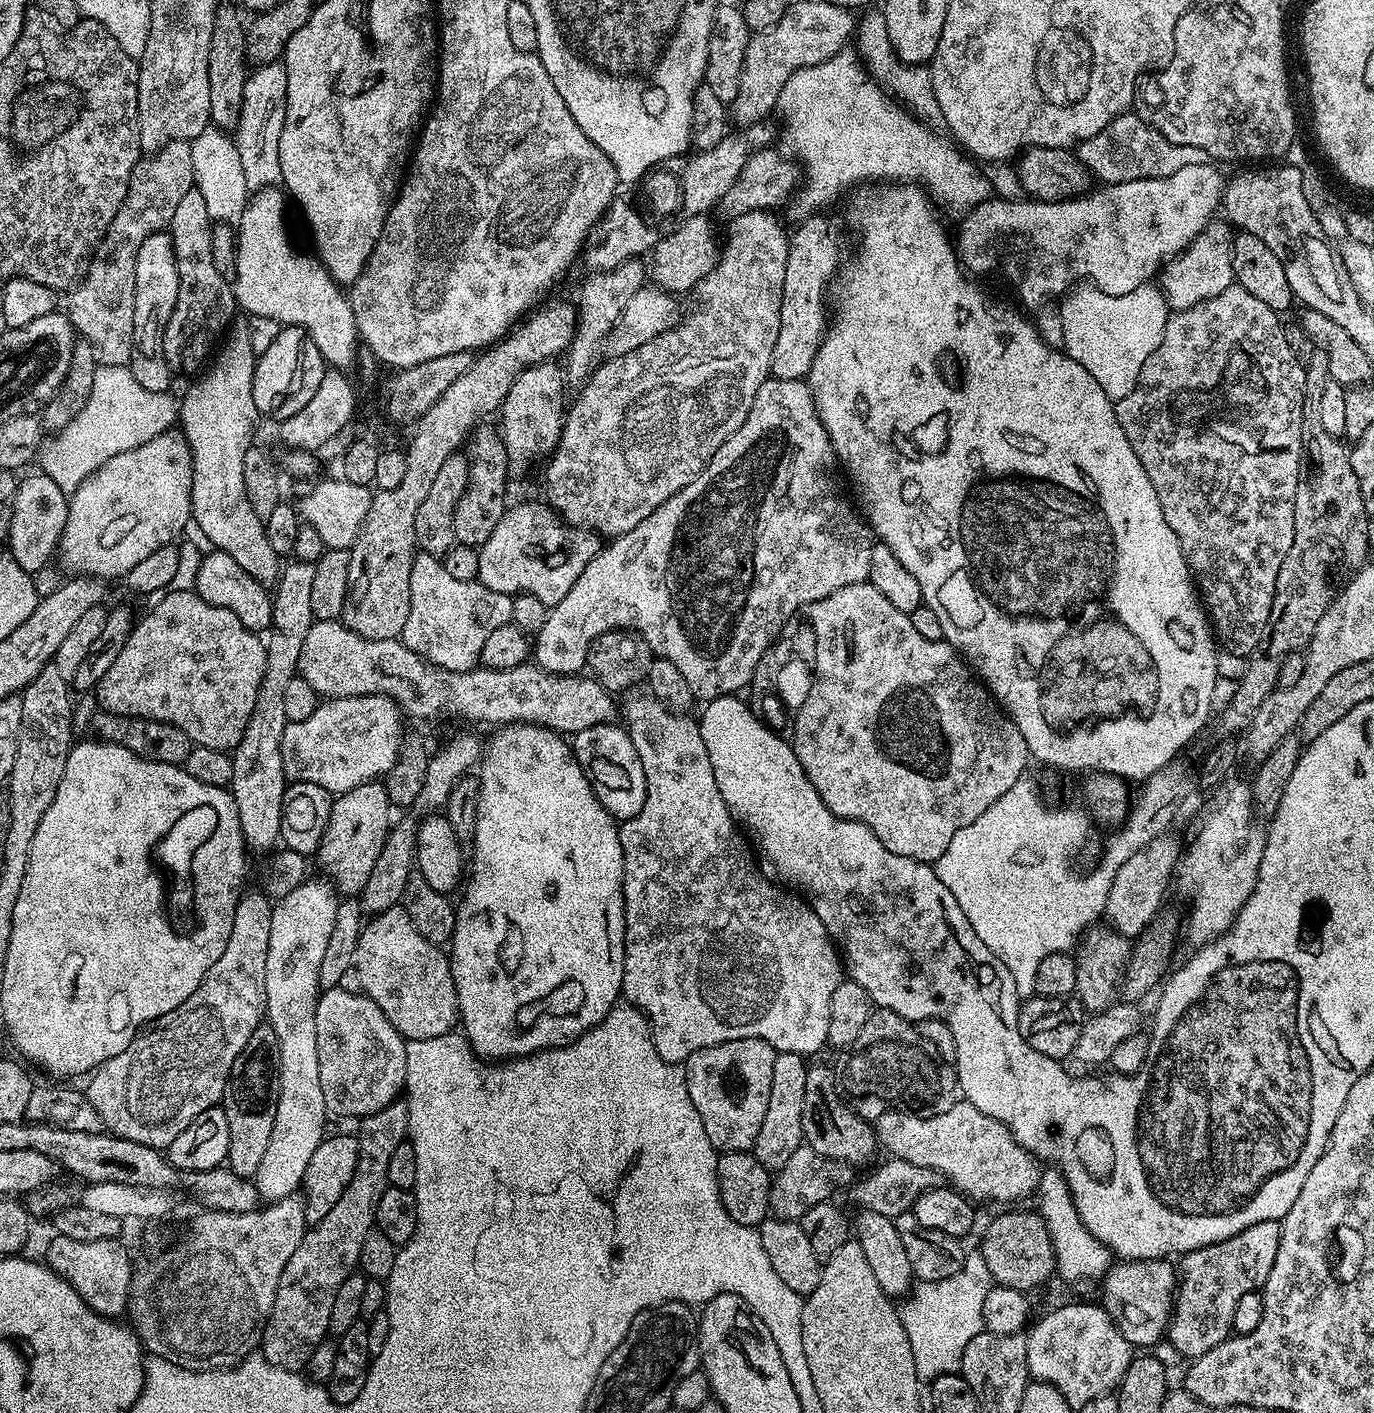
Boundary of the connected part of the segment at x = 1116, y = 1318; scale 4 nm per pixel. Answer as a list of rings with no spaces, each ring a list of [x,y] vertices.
[[[1120,1260],[1113,1263],[1105,1273],[1100,1292],[1104,1295],[1102,1307],[1108,1317],[1116,1323],[1122,1338],[1137,1349],[1148,1350],[1151,1344],[1163,1341],[1174,1303],[1174,1293],[1178,1287],[1178,1276],[1173,1261],[1159,1260]]]

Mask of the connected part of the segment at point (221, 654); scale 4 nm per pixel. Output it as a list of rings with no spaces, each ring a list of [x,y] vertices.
[[[165,591],[161,599],[145,614],[128,636],[126,646],[114,666],[96,683],[94,697],[105,712],[135,716],[141,720],[157,720],[178,726],[197,748],[228,752],[242,742],[242,734],[254,714],[262,674],[266,670],[266,644],[250,631],[230,610],[210,606],[195,591]]]

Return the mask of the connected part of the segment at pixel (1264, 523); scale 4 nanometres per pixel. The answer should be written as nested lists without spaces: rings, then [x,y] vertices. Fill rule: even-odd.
[[[1235,282],[1222,290],[1222,294],[1214,294],[1214,298],[1173,311],[1166,322],[1162,342],[1158,350],[1146,358],[1134,390],[1130,390],[1126,398],[1115,401],[1118,422],[1126,438],[1130,438],[1134,454],[1138,454],[1142,470],[1146,470],[1150,483],[1154,485],[1154,494],[1158,494],[1158,502],[1162,502],[1162,514],[1166,514],[1166,522],[1170,522],[1174,538],[1178,538],[1178,546],[1182,546],[1188,571],[1192,573],[1219,647],[1245,658],[1256,649],[1258,642],[1264,640],[1264,633],[1268,631],[1278,570],[1282,570],[1282,562],[1286,562],[1286,554],[1290,554],[1290,542],[1294,542],[1294,494],[1298,490],[1302,471],[1302,398],[1306,390],[1306,368],[1288,345],[1288,336],[1280,320],[1278,313],[1270,310],[1266,302],[1254,298],[1254,294],[1242,290],[1242,286]]]

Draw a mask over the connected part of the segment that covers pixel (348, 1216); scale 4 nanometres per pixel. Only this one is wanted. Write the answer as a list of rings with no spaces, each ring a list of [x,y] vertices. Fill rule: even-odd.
[[[397,1098],[382,1110],[363,1117],[359,1121],[358,1131],[358,1166],[354,1166],[354,1178],[350,1178],[350,1186],[342,1190],[342,1198],[330,1209],[330,1214],[322,1218],[322,1222],[311,1225],[304,1233],[302,1242],[298,1242],[298,1250],[290,1254],[290,1262],[286,1262],[286,1270],[282,1270],[282,1278],[278,1282],[278,1290],[274,1298],[274,1306],[270,1318],[264,1327],[264,1337],[260,1340],[259,1351],[265,1360],[282,1370],[299,1372],[307,1369],[310,1354],[329,1335],[330,1309],[334,1307],[334,1298],[338,1298],[338,1289],[342,1282],[357,1271],[362,1254],[362,1242],[366,1234],[373,1231],[378,1210],[378,1198],[390,1187],[386,1170],[390,1167],[390,1154],[400,1144],[405,1143],[408,1135],[408,1106],[403,1099]]]

